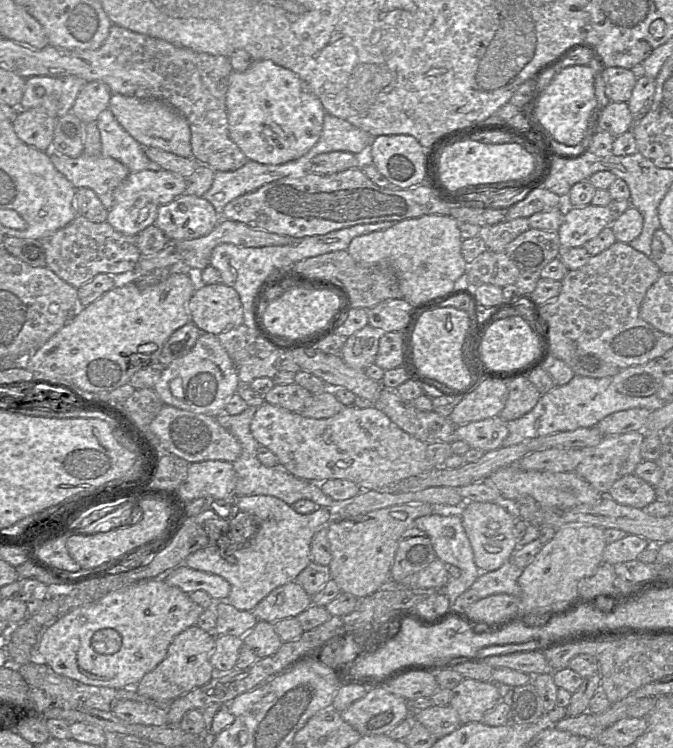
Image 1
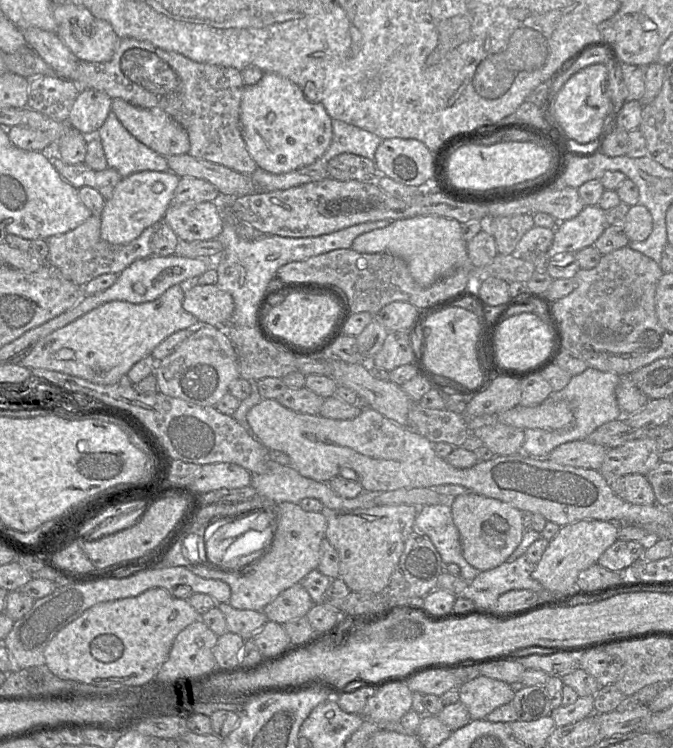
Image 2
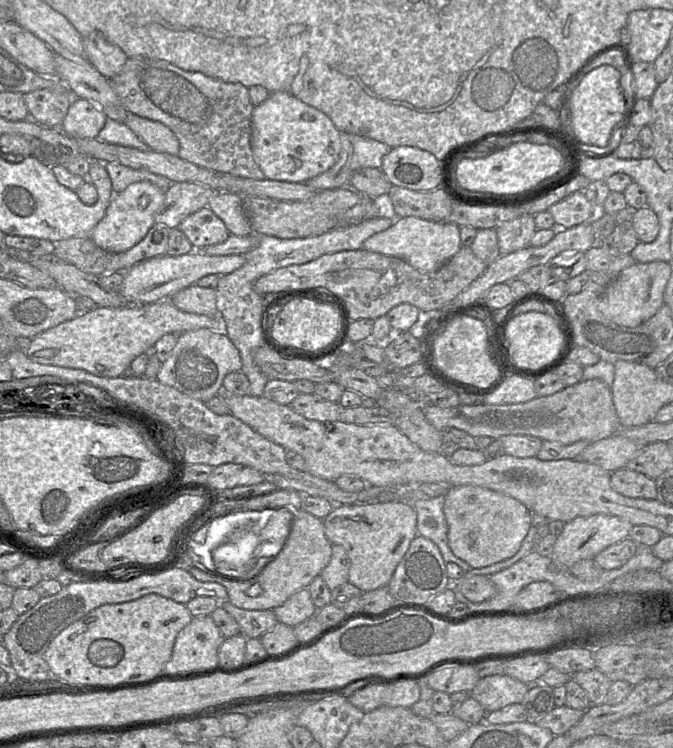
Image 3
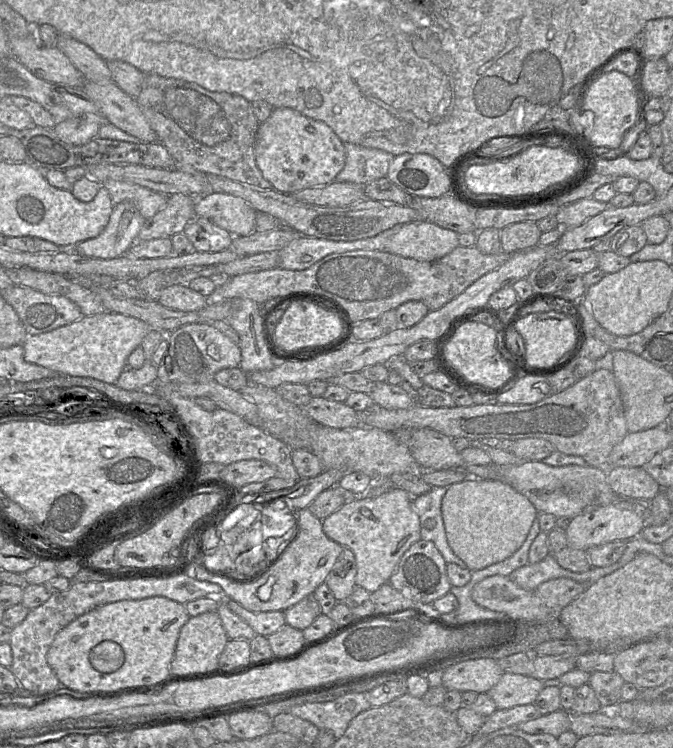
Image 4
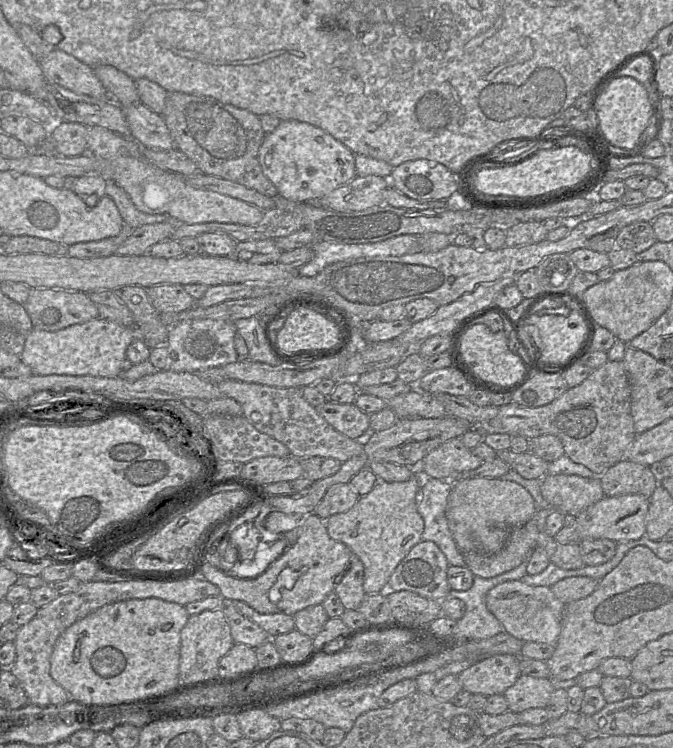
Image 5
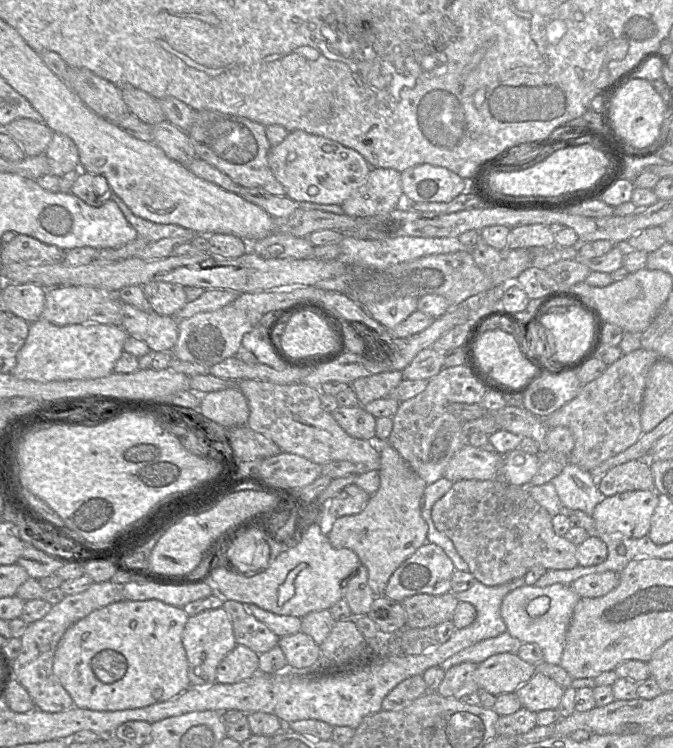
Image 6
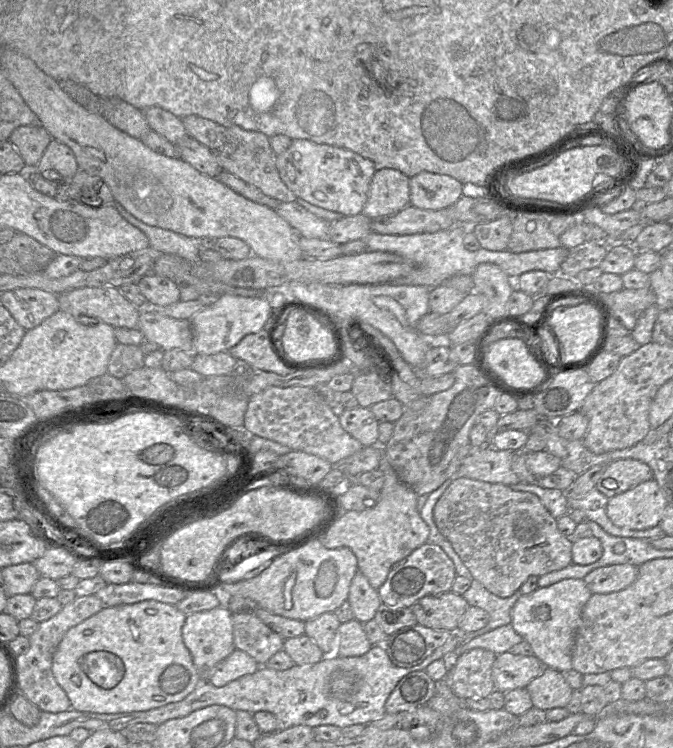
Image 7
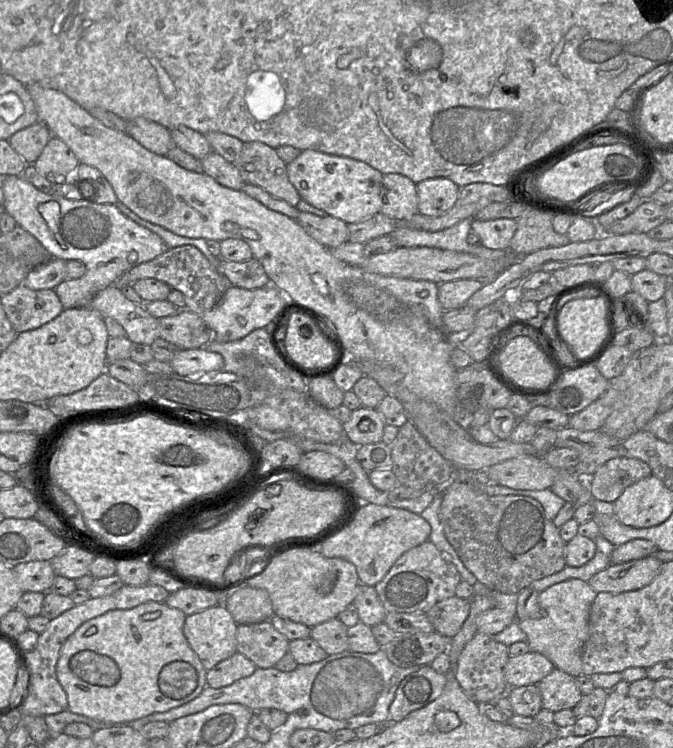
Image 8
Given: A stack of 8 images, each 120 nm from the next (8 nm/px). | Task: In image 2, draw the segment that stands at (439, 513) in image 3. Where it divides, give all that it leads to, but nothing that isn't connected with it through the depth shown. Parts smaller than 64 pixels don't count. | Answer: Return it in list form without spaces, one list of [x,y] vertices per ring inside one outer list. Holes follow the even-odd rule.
[[[450,501],[420,507],[415,519],[415,530],[430,538],[445,566],[458,565],[460,576],[471,583],[480,571],[471,566],[462,555],[459,531],[453,522]]]

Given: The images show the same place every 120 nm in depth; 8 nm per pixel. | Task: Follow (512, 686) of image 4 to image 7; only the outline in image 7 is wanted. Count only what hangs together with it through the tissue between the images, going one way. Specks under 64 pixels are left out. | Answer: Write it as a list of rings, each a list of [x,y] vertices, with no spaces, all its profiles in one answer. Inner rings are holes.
[[[545,668],[525,688],[531,697],[533,707],[543,711],[565,708],[573,693],[562,673],[551,668]]]

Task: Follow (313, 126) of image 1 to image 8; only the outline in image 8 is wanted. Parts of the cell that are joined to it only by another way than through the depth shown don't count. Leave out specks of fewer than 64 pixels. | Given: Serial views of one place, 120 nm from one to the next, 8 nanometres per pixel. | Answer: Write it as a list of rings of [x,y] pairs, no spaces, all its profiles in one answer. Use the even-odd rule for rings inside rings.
[[[303,150],[286,165],[290,182],[303,200],[347,224],[359,223],[381,211],[383,174],[367,163],[349,157]]]

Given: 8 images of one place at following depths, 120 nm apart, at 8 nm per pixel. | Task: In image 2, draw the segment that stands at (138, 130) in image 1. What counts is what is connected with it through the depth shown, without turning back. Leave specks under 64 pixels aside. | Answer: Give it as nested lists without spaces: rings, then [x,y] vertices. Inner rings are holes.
[[[119,98],[112,100],[111,107],[122,125],[158,154],[170,157],[189,152],[187,131],[164,111],[139,108]]]

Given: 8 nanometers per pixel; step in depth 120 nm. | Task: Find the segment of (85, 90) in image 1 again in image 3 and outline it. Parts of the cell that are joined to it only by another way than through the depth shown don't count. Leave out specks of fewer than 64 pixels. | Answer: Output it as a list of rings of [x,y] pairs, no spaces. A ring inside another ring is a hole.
[[[73,97],[60,130],[75,139],[97,138],[107,116],[90,100]]]

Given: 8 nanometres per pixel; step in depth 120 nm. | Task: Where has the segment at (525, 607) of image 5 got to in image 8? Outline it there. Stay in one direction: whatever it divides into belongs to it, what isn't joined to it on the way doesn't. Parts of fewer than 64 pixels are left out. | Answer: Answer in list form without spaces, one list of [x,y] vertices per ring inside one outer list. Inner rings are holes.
[[[569,579],[554,584],[540,592],[538,602],[545,611],[545,617],[539,619],[515,620],[527,636],[527,644],[530,651],[538,652],[548,658],[556,669],[559,669],[572,677],[582,674],[582,652],[588,639],[590,608],[597,596],[588,582],[580,579]]]

